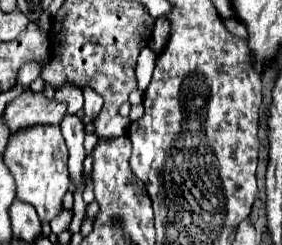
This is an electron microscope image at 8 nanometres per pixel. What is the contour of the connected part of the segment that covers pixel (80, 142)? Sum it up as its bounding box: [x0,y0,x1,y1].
[60,115,86,183]

